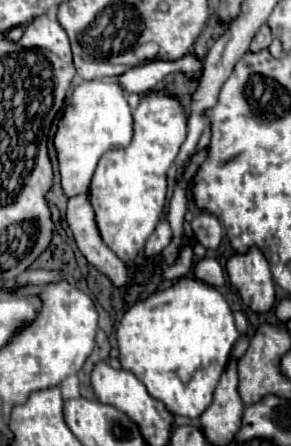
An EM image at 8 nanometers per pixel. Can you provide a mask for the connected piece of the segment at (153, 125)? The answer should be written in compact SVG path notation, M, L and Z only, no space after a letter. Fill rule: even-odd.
M150 91L134 109L134 139L124 149L108 151L94 173L90 201L104 243L122 259L132 261L144 253L144 243L164 215L166 173L186 139L186 113L176 97Z

